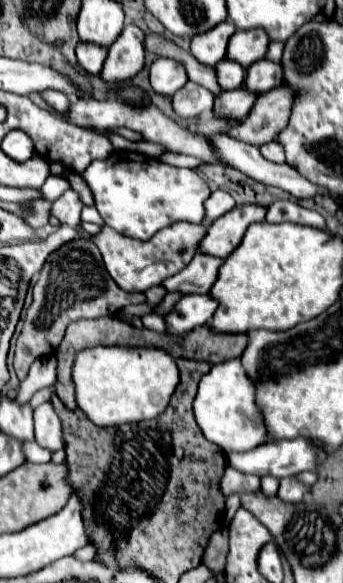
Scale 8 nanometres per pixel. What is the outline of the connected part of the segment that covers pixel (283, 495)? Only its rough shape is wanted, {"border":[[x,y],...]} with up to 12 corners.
{"border":[[294,477],[280,479],[278,497],[286,503],[300,503],[310,487]]}

